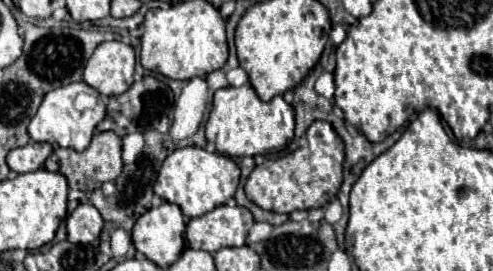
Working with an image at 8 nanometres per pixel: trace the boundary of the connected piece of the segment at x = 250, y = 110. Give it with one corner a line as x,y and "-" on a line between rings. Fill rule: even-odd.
247,83
243,87
223,87
215,91
213,109
209,113
205,133
207,141
213,141
219,153
229,157
243,157
243,155
257,155
267,153
271,149
285,147
293,139
295,129
295,113
285,99
273,97
271,101
261,101
255,89

